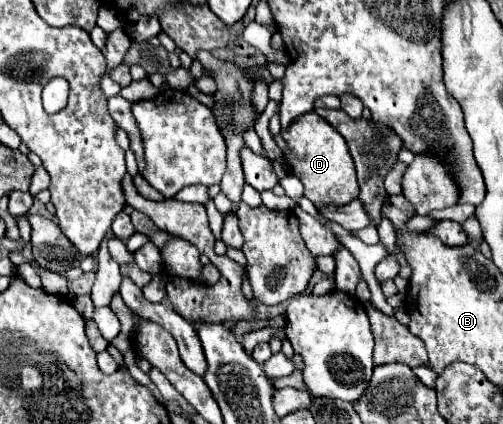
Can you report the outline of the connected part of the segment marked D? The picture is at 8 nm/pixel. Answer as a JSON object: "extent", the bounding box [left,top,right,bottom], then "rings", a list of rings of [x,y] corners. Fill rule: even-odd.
{"extent":[282,111,358,207],"rings":[[[314,111],[302,115],[282,131],[292,155],[288,159],[288,171],[294,173],[304,183],[304,197],[308,197],[316,207],[320,205],[346,205],[358,197],[356,171],[352,165],[352,157],[348,153],[346,141]]]}

